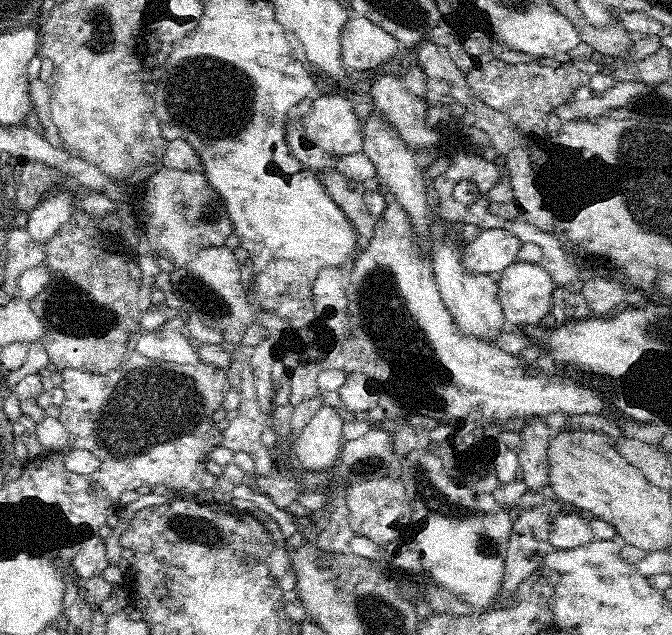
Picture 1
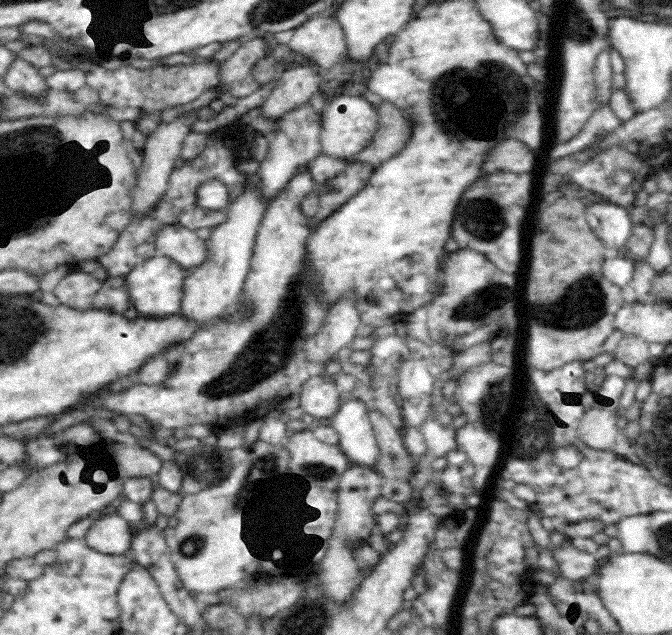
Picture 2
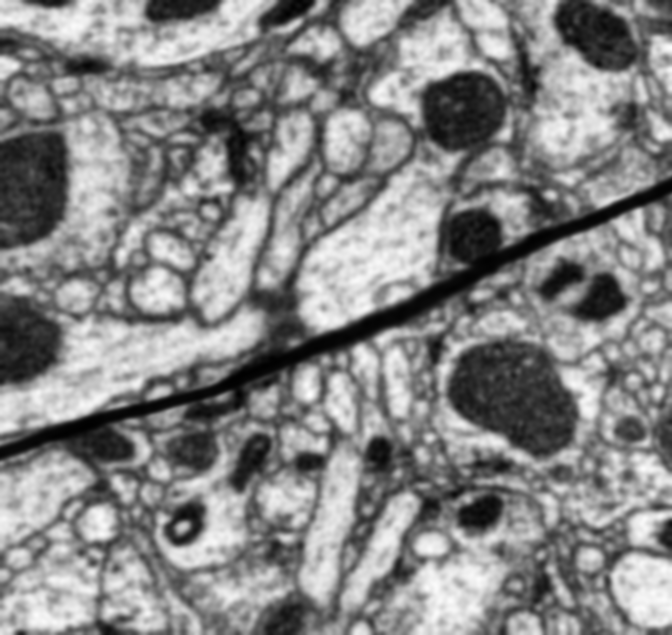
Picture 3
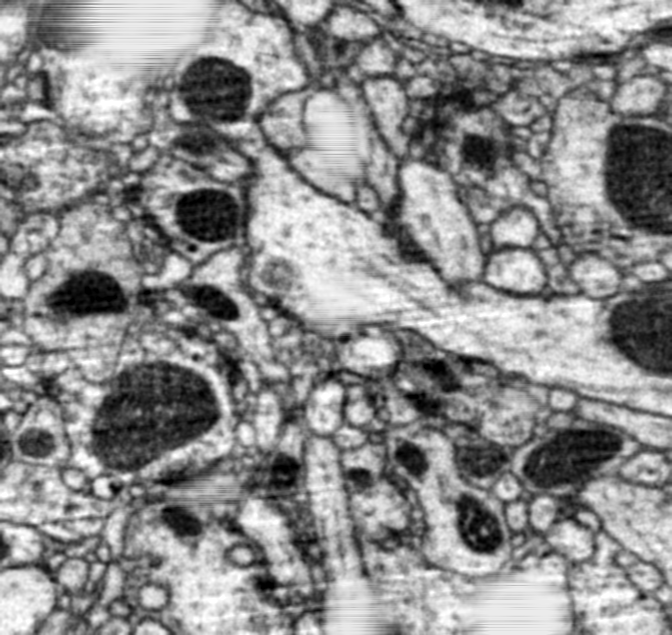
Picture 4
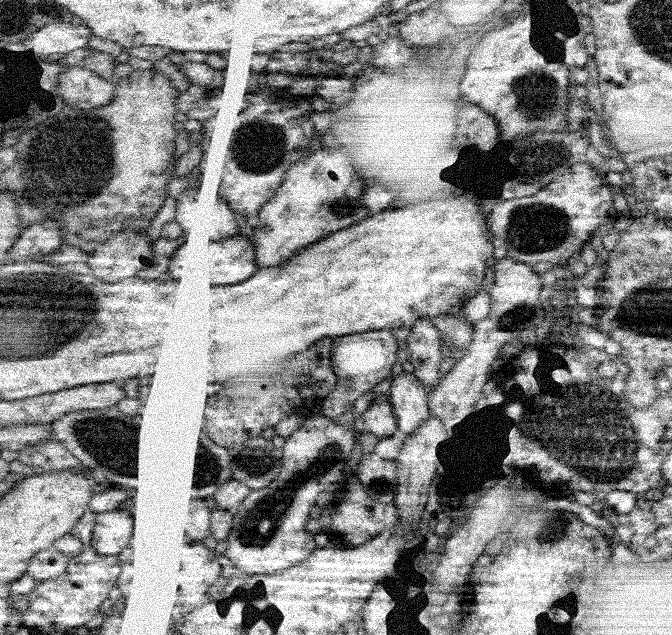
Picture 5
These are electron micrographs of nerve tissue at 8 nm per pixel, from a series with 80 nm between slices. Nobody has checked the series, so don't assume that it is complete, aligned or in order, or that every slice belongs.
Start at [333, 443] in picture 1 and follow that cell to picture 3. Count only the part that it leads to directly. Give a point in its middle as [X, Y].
[342, 397]

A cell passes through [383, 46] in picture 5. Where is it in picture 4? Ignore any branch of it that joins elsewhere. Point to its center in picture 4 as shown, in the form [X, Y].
[375, 58]

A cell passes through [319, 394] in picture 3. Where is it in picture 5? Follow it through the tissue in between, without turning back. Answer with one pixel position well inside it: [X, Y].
[381, 420]

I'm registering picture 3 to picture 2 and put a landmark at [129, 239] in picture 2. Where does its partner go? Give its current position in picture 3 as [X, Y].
[126, 249]

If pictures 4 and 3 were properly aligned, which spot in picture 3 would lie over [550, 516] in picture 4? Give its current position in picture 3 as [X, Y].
[116, 502]

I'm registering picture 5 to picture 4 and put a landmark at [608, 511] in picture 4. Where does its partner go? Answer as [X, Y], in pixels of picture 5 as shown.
[80, 496]

